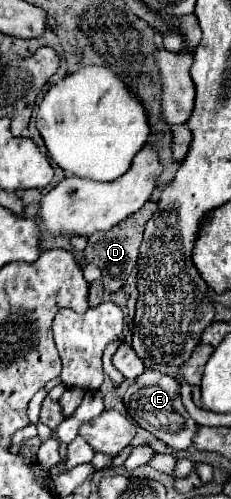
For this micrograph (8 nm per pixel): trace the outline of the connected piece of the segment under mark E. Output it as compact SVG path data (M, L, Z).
M144 371L126 391L124 395L124 405L130 413L130 417L150 431L154 437L164 441L172 449L188 449L192 445L192 439L198 431L196 421L188 415L188 411L182 405L180 399L180 383L174 377L162 375L158 371Z

